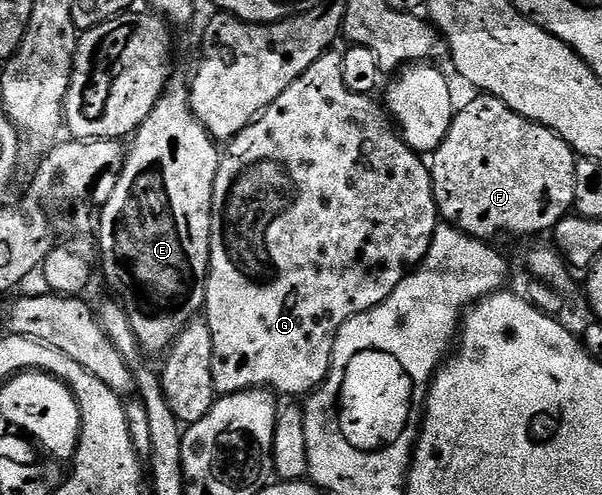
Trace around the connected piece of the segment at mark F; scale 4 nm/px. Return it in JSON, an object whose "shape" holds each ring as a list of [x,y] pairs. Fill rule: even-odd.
{"shape":[[[492,94],[475,96],[471,103],[463,111],[456,113],[451,119],[451,127],[445,136],[443,143],[437,147],[429,158],[431,172],[431,187],[435,197],[435,207],[439,209],[439,217],[446,225],[454,226],[462,234],[468,234],[474,238],[495,240],[498,234],[543,234],[554,231],[555,225],[572,213],[575,205],[575,163],[577,155],[565,140],[561,140],[549,128],[545,128],[539,122],[530,122],[525,116],[513,112],[501,100],[497,100]]]}

